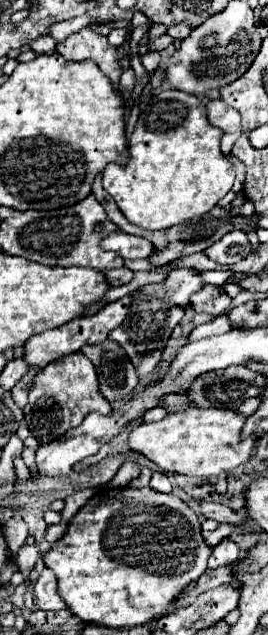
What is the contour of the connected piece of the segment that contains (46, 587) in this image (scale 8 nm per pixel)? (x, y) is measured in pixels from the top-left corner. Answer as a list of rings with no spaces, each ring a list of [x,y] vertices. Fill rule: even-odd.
[[[45,567],[35,583],[35,601],[39,605],[39,609],[43,611],[57,611],[57,609],[67,609],[65,601],[61,599],[59,591],[57,591],[57,579],[55,573]]]

